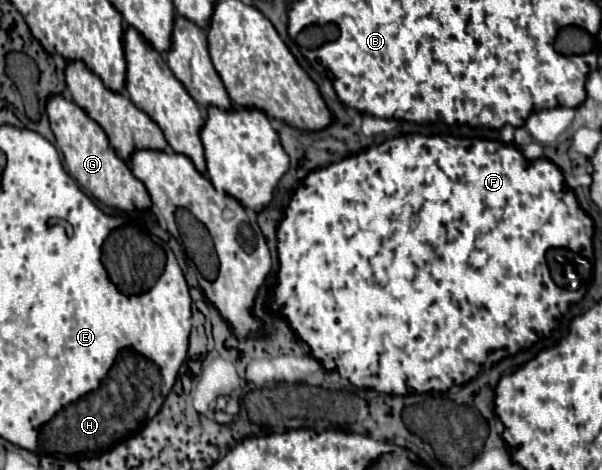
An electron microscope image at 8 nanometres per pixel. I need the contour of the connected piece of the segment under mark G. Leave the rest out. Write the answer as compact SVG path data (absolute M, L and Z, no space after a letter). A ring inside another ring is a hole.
M57 95L57 97L49 97L49 105L45 109L51 123L51 131L57 139L57 145L65 157L67 169L73 179L77 179L85 189L89 189L101 203L111 205L115 209L123 209L123 211L149 209L151 199L145 185L141 185L141 181L133 177L127 163L119 159L115 151L109 147L109 139L105 131L79 105L65 99L63 95Z

